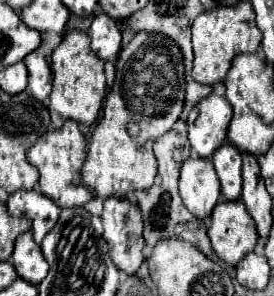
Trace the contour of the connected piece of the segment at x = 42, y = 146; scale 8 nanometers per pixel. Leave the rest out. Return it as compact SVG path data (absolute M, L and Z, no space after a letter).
M67 121L61 129L49 131L27 151L29 161L39 169L39 191L63 207L83 207L95 195L81 179L81 167L87 159L87 141L75 121Z

